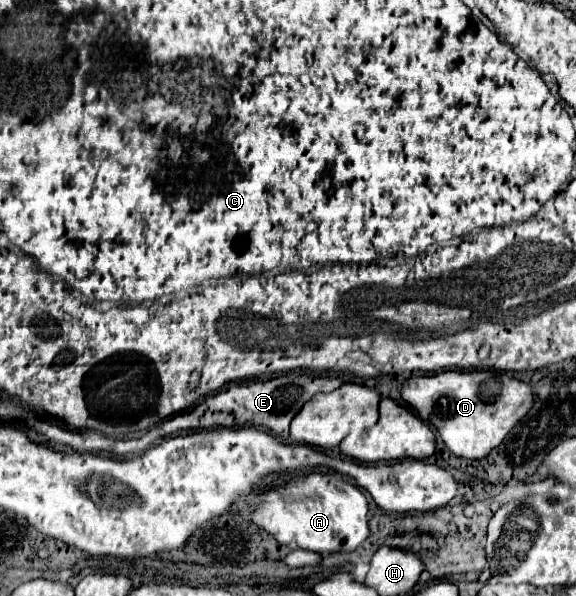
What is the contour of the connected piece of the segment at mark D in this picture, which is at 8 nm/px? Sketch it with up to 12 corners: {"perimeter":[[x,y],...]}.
{"perimeter":[[438,372],[402,398],[480,460],[534,406],[504,372]]}

